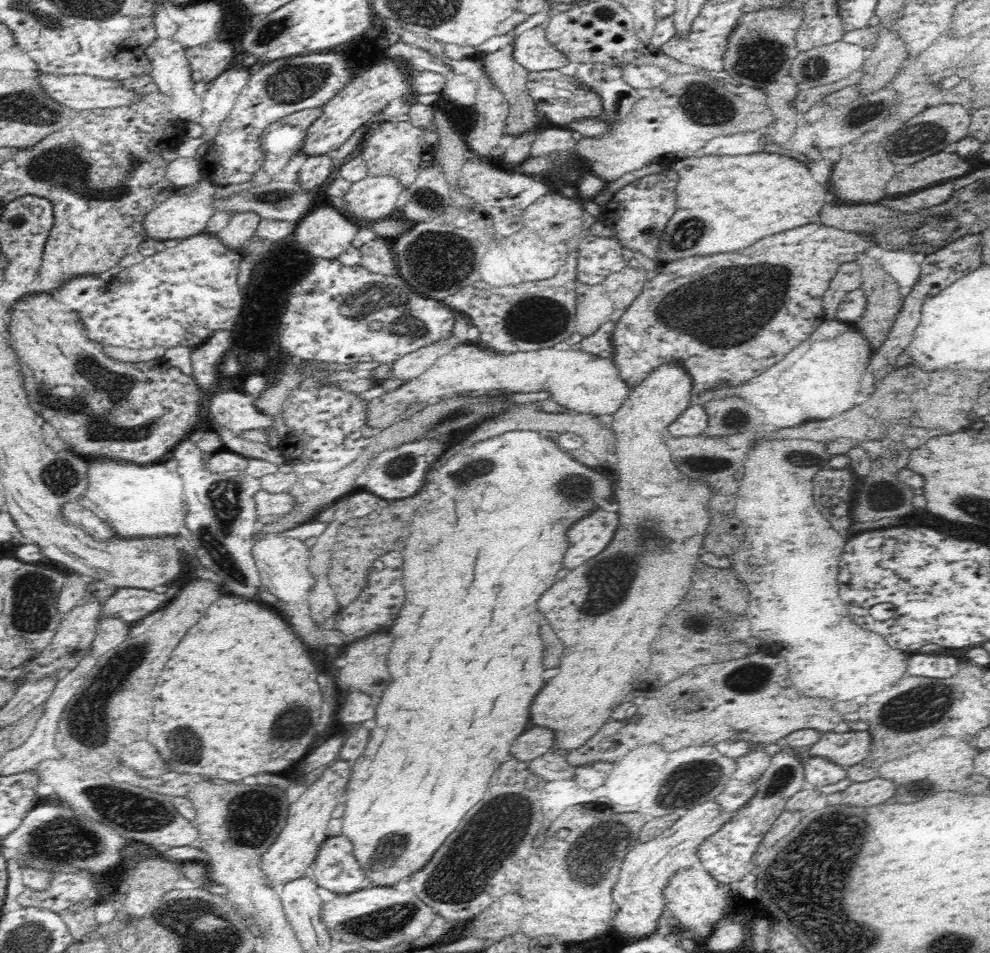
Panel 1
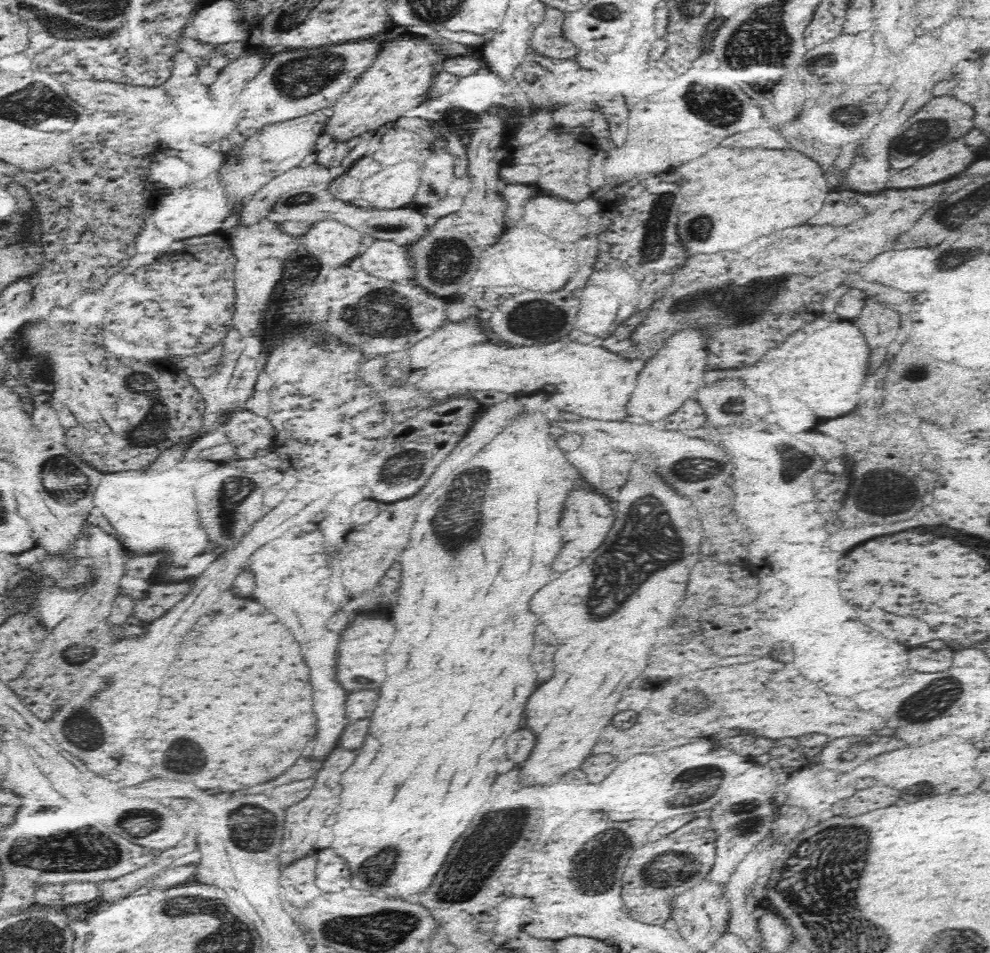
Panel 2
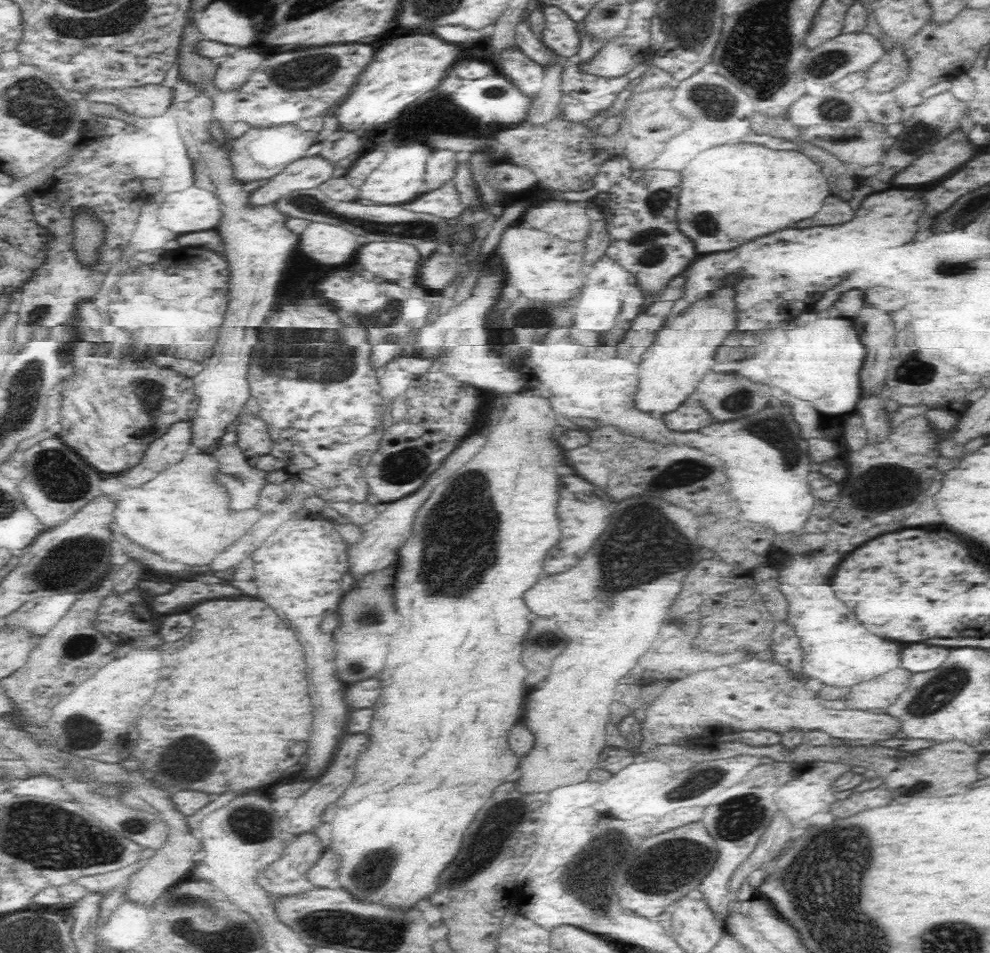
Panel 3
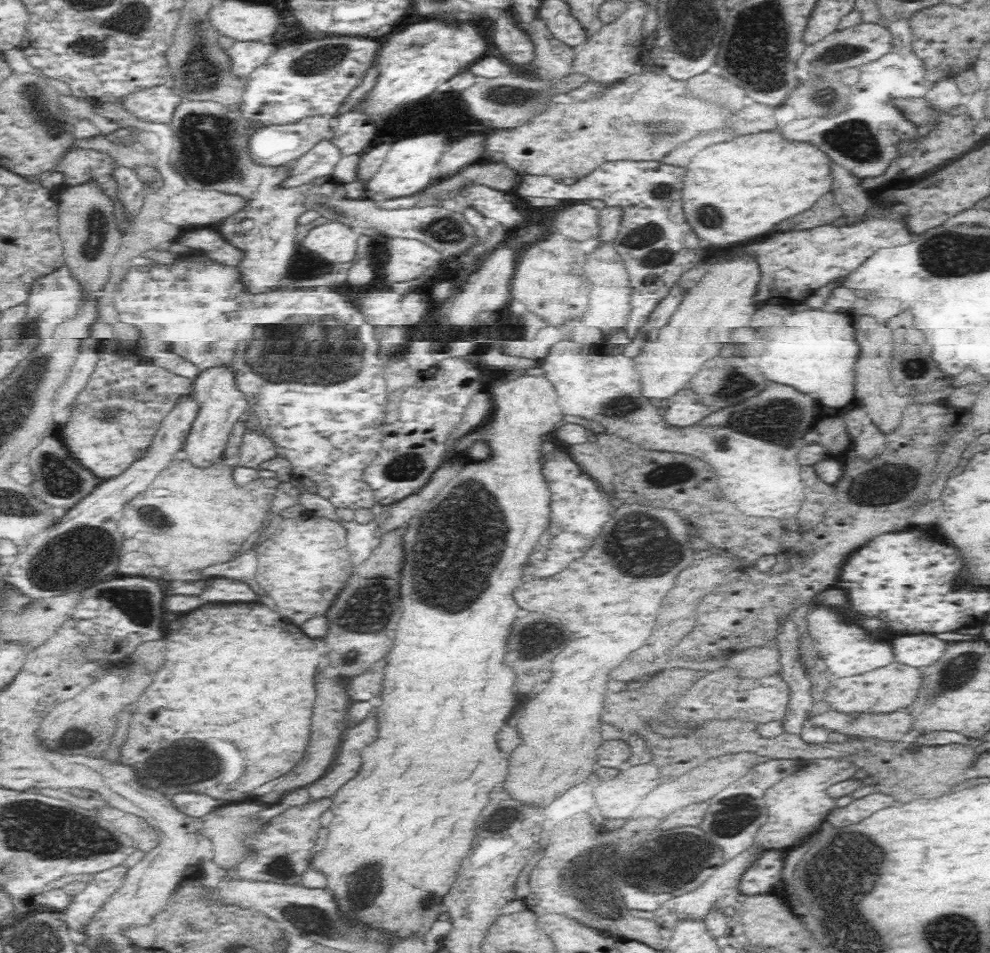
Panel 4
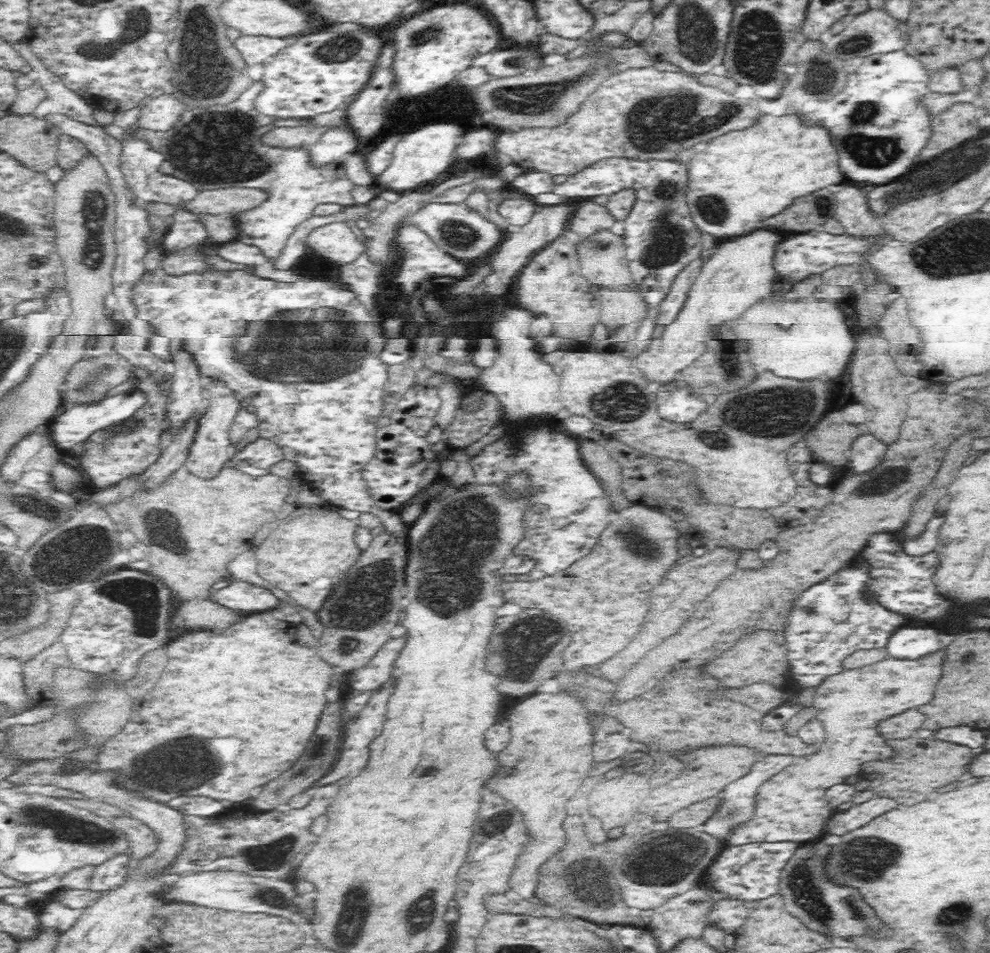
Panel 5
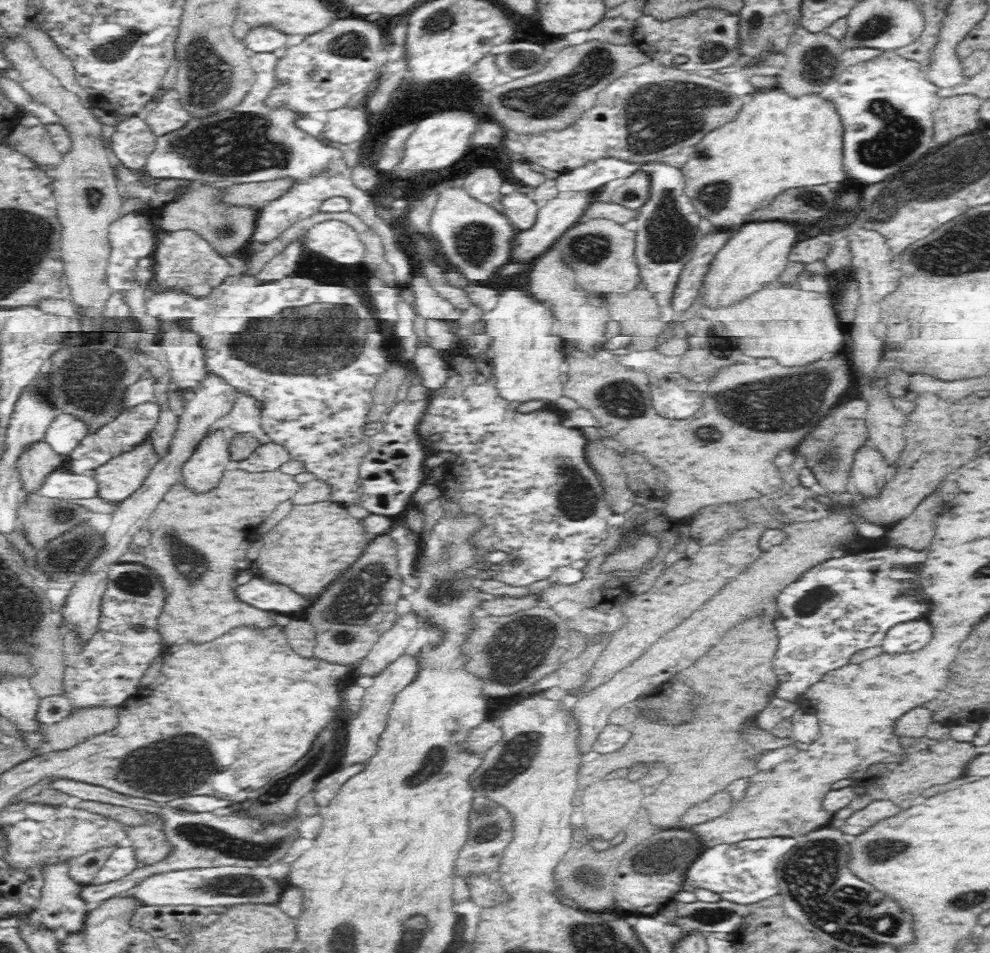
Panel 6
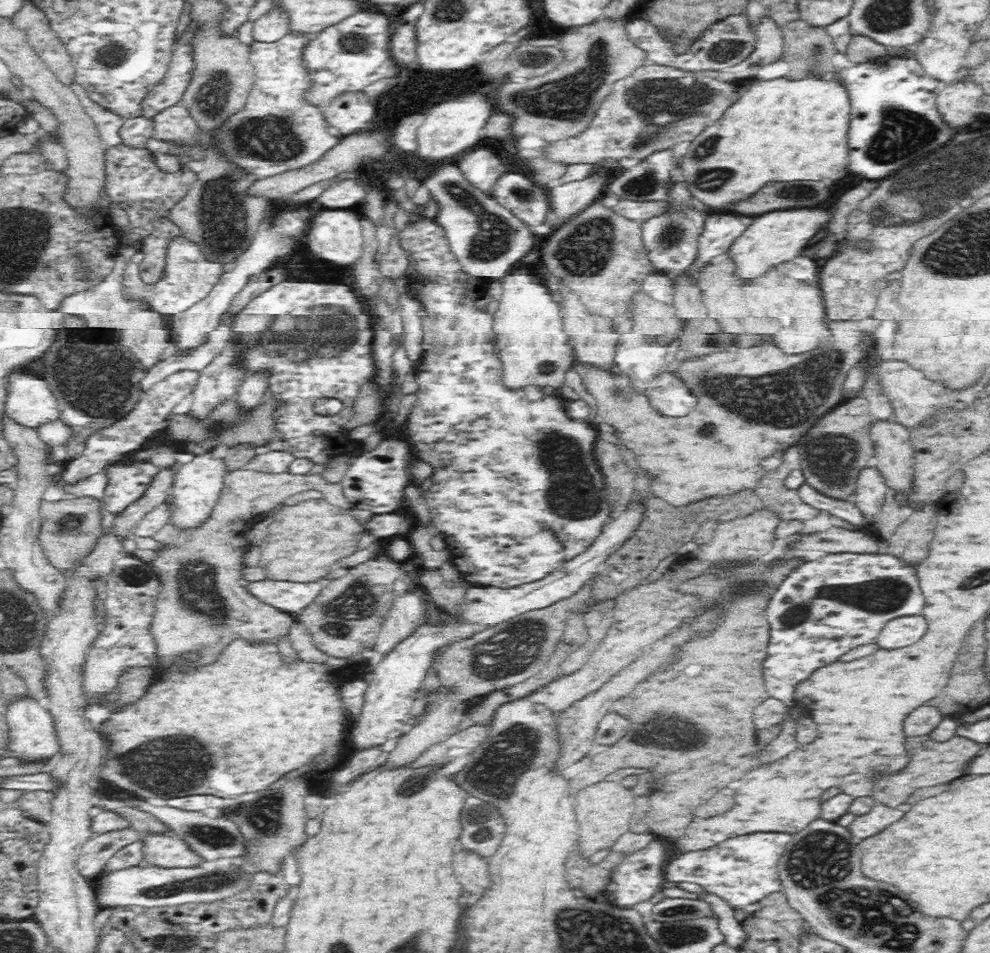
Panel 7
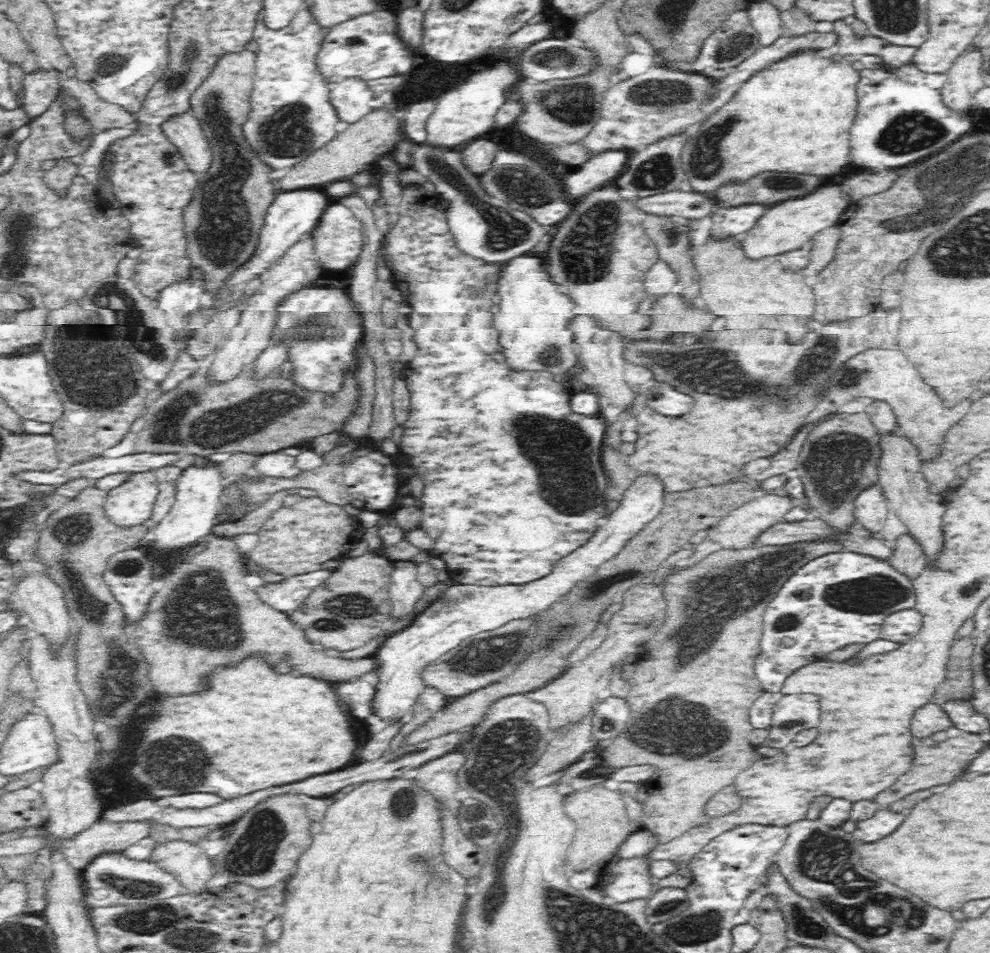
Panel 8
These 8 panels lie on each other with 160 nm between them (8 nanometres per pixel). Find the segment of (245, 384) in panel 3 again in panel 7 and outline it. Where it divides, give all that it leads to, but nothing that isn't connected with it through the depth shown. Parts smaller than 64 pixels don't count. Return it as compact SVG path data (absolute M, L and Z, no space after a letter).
M204 450L190 462L180 464L174 475L172 490L168 495L176 500L176 505L178 505L174 521L182 524L182 526L202 522L202 518L207 517L206 514L209 514L218 500L220 491L223 489L224 475L227 471L224 459L214 458L211 450Z

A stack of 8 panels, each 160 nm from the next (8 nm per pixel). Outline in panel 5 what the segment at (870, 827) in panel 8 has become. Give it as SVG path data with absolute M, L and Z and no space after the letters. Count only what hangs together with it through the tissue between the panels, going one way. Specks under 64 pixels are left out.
M874 796L864 804L852 806L846 812L838 810L838 814L832 814L832 820L828 820L826 828L823 828L823 835L840 836L840 834L846 834L850 830L856 830L856 828L868 824L873 818L897 808L896 800Z

